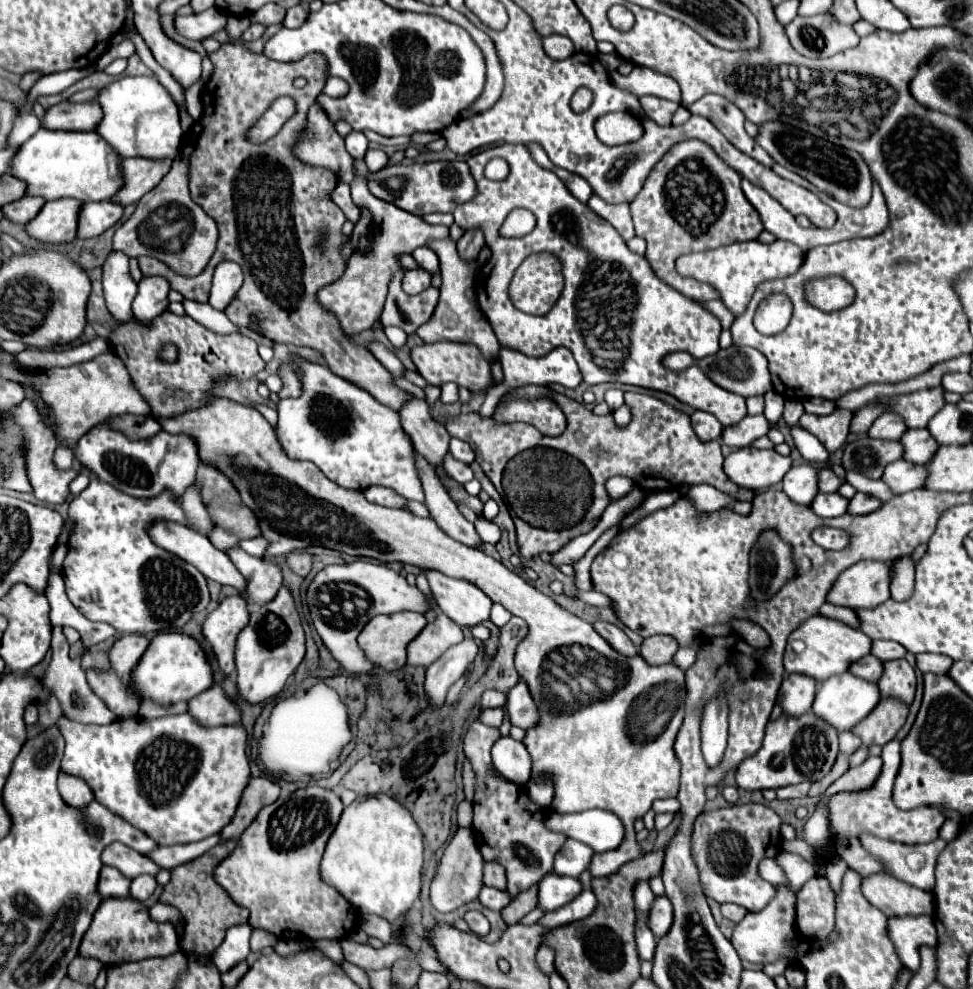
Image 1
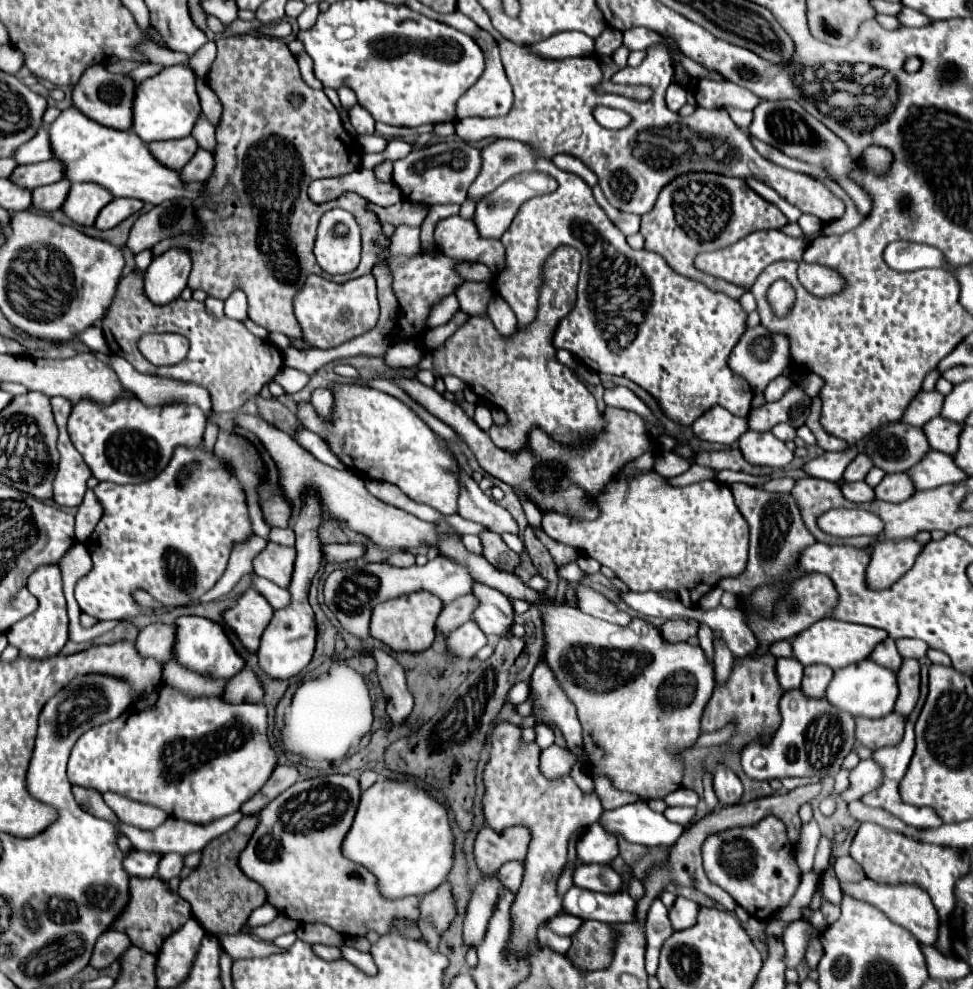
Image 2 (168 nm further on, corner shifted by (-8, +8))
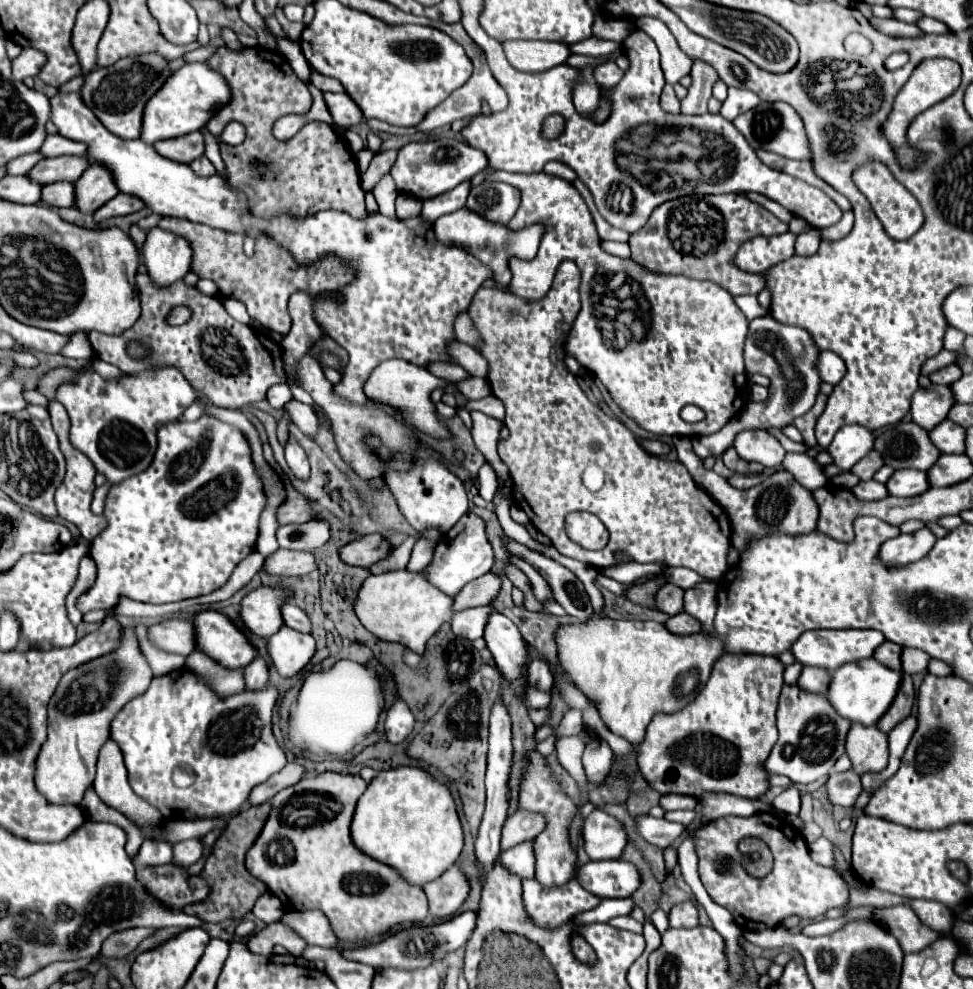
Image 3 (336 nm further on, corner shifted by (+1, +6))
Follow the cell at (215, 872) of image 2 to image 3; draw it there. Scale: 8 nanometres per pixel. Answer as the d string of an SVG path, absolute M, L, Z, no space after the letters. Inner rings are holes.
M264 803L264 805L258 805L258 807L250 807L246 811L240 811L238 815L234 815L228 821L226 829L216 839L216 843L212 847L212 853L208 855L206 865L204 865L204 869L200 873L200 877L210 885L210 895L206 897L206 901L186 905L184 913L200 917L206 923L220 923L220 921L230 919L230 917L232 919L242 919L242 913L246 915L254 907L256 899L266 891L266 885L262 881L254 879L246 871L244 855L250 849L250 845L254 843L254 839L258 837L268 813L270 813L270 805Z

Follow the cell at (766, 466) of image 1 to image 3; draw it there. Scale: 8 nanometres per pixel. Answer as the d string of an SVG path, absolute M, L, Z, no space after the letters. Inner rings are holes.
M764 429L738 433L738 437L734 439L734 449L744 461L762 463L768 469L780 467L786 455L782 445L772 435L768 435Z

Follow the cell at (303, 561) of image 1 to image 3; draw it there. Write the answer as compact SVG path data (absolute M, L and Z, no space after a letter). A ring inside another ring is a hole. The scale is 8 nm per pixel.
M374 533L374 535L364 535L358 541L350 541L340 551L340 557L342 557L342 561L346 561L350 565L368 567L368 565L376 563L378 559L386 557L388 551L390 551L390 545L380 537L380 533Z

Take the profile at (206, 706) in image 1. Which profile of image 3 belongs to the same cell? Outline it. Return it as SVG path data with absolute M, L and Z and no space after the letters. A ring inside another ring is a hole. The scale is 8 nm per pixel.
M254 659L250 665L246 665L242 669L244 673L244 681L246 681L246 689L250 691L258 691L258 689L264 689L266 683L268 683L268 667L266 667L266 661L264 659Z

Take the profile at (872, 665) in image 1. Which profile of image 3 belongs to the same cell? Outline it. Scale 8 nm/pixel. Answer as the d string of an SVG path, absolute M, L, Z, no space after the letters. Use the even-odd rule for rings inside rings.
M884 641L876 651L874 651L874 659L880 661L882 665L890 667L890 669L900 669L900 651L902 647L890 641Z

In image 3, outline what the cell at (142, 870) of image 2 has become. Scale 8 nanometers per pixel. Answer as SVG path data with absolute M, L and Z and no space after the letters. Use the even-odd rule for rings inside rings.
M146 839L140 847L140 851L132 857L134 867L154 867L154 865L164 865L172 861L172 845L170 843L158 843Z

